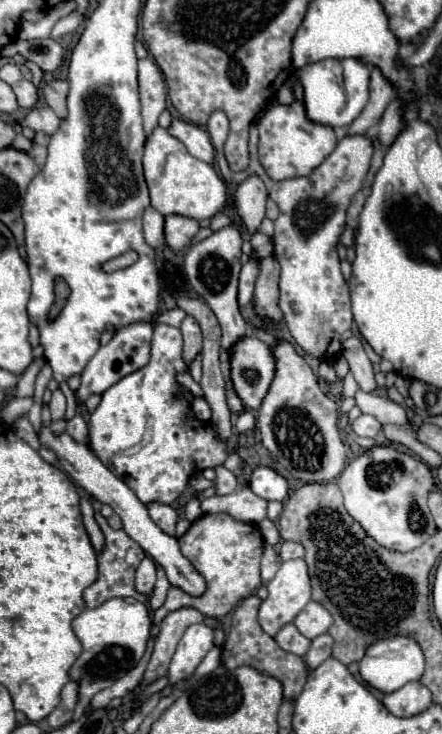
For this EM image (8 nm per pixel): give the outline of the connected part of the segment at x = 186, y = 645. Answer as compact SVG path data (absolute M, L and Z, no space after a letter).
M199 623L187 627L183 633L177 651L171 659L169 667L169 683L179 683L191 677L197 669L197 665L203 661L203 657L213 647L213 629Z

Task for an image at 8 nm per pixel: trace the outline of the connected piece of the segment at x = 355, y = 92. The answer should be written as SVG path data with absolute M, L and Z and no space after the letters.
M325 59L313 65L305 65L297 71L305 89L307 117L315 123L341 127L351 125L359 117L369 97L369 67L357 59Z

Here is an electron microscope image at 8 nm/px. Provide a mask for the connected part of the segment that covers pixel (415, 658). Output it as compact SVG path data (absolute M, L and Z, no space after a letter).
M391 637L391 639L377 641L377 643L369 645L365 657L359 661L359 673L361 673L363 681L381 693L393 693L393 691L401 689L405 683L421 679L423 667L425 667L423 651L417 645L417 641L411 637Z

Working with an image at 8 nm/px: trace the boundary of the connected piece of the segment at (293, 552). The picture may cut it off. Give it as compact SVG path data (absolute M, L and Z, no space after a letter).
M283 541L281 547L279 547L279 555L283 557L283 561L287 559L297 559L297 557L303 557L305 555L305 549L301 543L297 541Z

